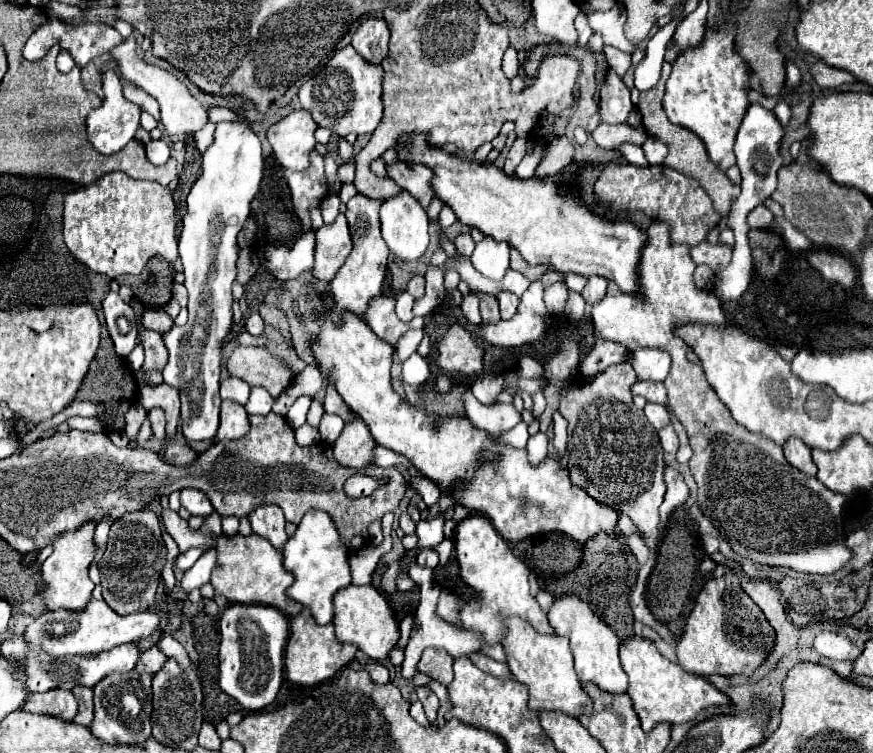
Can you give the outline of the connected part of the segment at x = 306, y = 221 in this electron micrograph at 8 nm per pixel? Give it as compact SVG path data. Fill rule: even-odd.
M314 152L310 158L310 168L302 172L284 170L284 178L292 190L292 204L296 208L296 216L302 222L302 230L310 230L310 214L308 208L320 204L326 194L326 176L324 176L324 158Z

